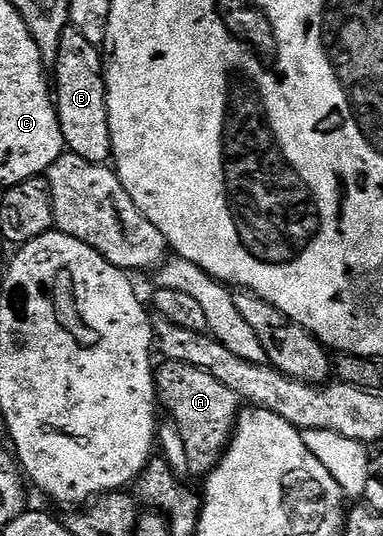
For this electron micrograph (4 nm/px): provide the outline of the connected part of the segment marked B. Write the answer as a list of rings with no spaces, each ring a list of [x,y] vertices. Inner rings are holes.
[[[74,28],[64,30],[59,42],[53,65],[53,97],[63,133],[63,145],[70,153],[81,156],[81,160],[110,163],[113,155],[107,111],[107,79],[104,77],[105,59],[100,47],[85,40],[85,36]]]

